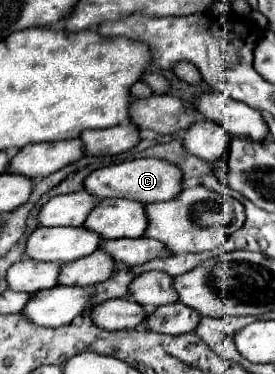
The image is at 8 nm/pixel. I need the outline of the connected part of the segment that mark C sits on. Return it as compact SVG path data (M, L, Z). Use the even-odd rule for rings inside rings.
M136 158L136 160L126 160L120 164L110 164L104 168L94 170L86 180L84 180L84 190L96 196L98 200L104 198L126 198L126 200L136 200L142 204L148 202L166 202L174 198L182 190L182 170L176 168L174 164L158 158Z

